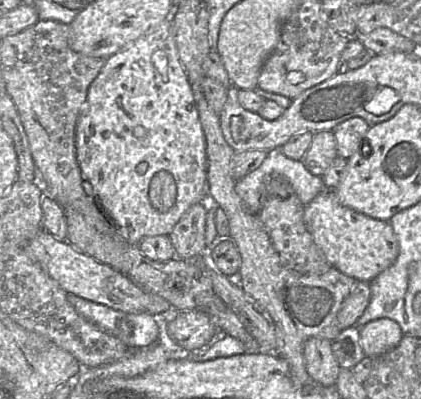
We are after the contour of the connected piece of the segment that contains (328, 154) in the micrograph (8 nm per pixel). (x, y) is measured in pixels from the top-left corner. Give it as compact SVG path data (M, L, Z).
M319 131L314 133L310 147L301 161L312 174L322 176L337 156L333 131Z

